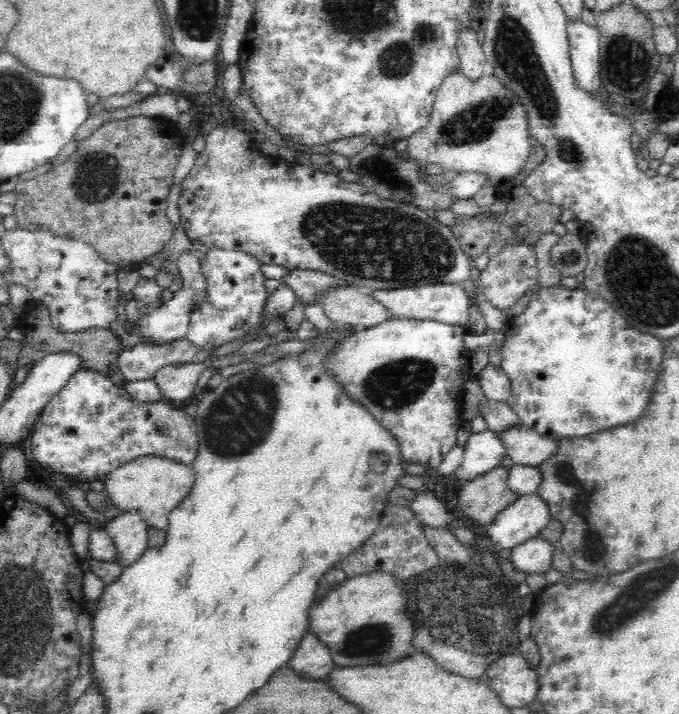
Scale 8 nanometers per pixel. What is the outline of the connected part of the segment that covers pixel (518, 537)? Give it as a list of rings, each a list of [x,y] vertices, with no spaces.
[[[540,493],[519,496],[494,519],[488,530],[492,546],[508,549],[538,535],[552,520]]]

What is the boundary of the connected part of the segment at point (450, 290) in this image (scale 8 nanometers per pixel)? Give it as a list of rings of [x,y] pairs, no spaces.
[[[448,282],[430,284],[430,286],[406,286],[396,290],[374,290],[372,296],[384,303],[395,315],[395,319],[434,320],[436,322],[464,326],[470,322],[469,314],[471,313],[470,302],[472,302],[472,298],[468,297],[468,294],[462,283]]]

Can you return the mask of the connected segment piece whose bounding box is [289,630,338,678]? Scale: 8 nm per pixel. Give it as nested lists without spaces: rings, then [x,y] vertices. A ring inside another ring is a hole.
[[[309,630],[302,638],[296,654],[290,658],[290,665],[294,670],[300,670],[300,674],[308,674],[312,678],[329,676],[336,663],[328,649],[328,645]]]

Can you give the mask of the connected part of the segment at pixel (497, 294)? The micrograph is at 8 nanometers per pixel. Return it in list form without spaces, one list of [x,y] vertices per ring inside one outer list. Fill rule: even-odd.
[[[510,243],[499,254],[490,259],[480,274],[481,294],[492,306],[505,312],[514,306],[526,292],[536,292],[539,284],[539,256],[530,243]]]

